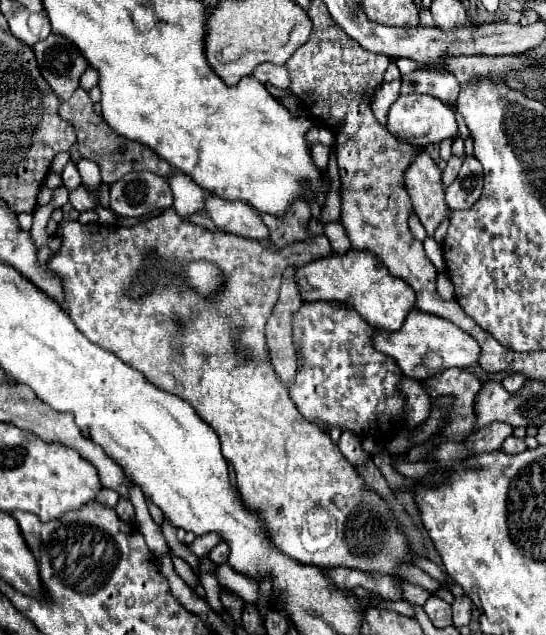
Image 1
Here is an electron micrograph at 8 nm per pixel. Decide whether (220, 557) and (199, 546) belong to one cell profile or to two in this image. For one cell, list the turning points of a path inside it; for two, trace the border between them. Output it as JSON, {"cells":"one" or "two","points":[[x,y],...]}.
{"cells":"two","points":[[209,554],[210,550],[212,550],[214,546],[217,546],[222,541]]}

